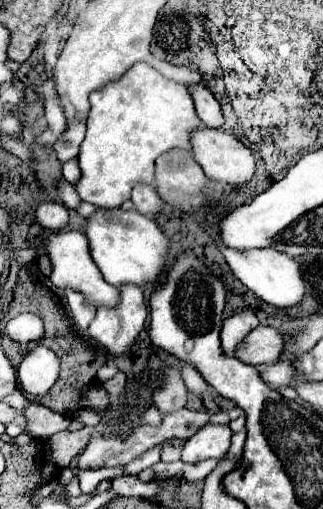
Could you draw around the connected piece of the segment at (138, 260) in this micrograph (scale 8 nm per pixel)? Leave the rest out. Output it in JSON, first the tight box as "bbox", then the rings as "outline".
{"bbox":[86,209,170,285],"outline":[[[98,209],[86,225],[86,237],[90,239],[90,251],[94,263],[102,271],[106,283],[120,285],[156,285],[160,275],[168,269],[168,249],[170,241],[160,231],[160,227],[138,211],[122,209]]]}

